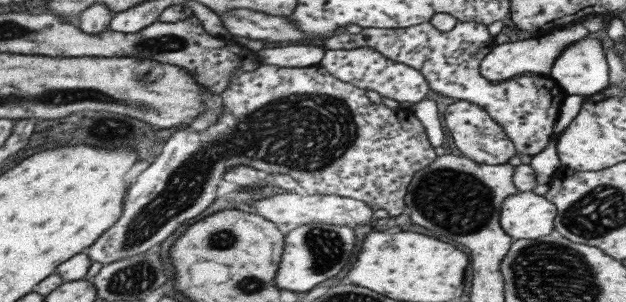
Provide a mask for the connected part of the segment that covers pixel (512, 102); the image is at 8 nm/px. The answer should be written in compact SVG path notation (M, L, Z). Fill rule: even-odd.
M429 21L418 25L411 25L407 28L378 29L374 27L361 28L356 34L333 33L330 37L318 37L324 39L324 45L320 45L321 52L330 50L372 49L378 51L386 60L396 63L403 63L417 69L427 81L429 89L452 99L469 101L479 105L486 110L486 113L504 130L508 139L515 145L517 155L536 155L540 153L553 133L553 125L556 121L561 101L565 98L565 91L548 75L534 74L532 76L519 76L508 78L501 82L490 82L478 73L480 60L494 47L494 37L488 34L486 25L474 21L456 22L450 31L438 31Z

